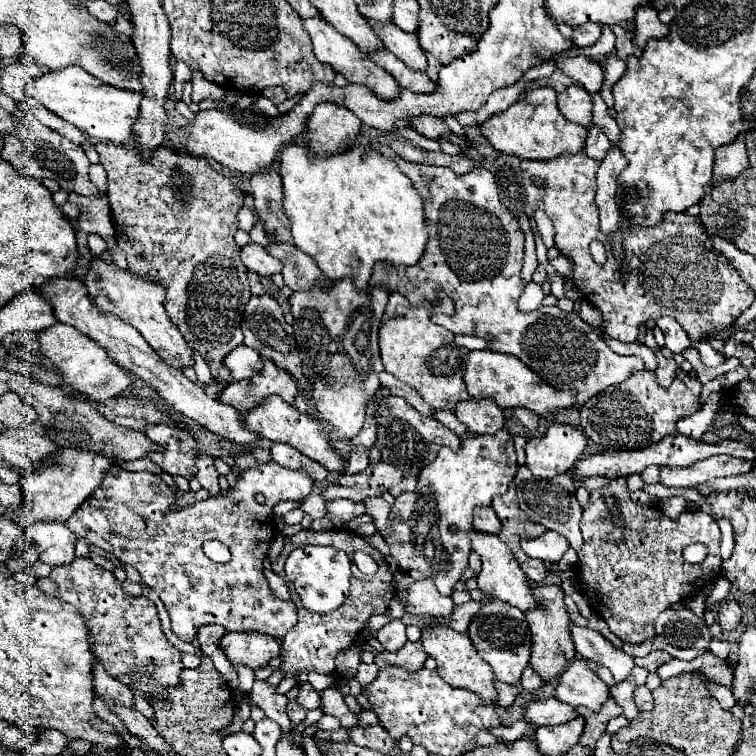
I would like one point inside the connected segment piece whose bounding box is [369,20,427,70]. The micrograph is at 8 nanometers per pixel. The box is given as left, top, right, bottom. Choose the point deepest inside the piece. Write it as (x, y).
(406, 47)

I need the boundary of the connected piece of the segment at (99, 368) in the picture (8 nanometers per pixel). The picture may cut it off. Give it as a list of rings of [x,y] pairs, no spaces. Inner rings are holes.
[[[57,322],[51,328],[39,332],[39,346],[41,346],[41,356],[61,372],[61,378],[67,386],[91,396],[97,402],[121,394],[131,384],[131,376],[125,374],[125,370],[119,368],[107,356],[105,348],[99,346],[89,336],[85,336],[83,332],[75,330],[73,326]]]

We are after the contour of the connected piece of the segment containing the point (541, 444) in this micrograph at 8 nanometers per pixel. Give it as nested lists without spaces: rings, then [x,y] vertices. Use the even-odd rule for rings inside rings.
[[[553,424],[549,432],[541,438],[531,438],[525,446],[527,460],[525,466],[539,478],[553,478],[559,474],[565,474],[567,470],[573,468],[573,464],[579,460],[585,448],[585,434],[569,424]]]

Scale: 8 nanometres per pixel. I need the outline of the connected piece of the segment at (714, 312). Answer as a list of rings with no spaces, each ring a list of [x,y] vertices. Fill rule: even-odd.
[[[585,152],[579,154],[561,154],[553,160],[523,160],[521,162],[521,172],[523,172],[523,184],[525,184],[525,194],[527,202],[533,204],[533,208],[545,210],[545,214],[553,220],[555,224],[555,248],[567,256],[573,262],[573,282],[575,288],[581,292],[581,296],[597,306],[603,314],[603,328],[611,338],[617,338],[621,342],[635,342],[639,336],[639,326],[649,322],[649,320],[659,320],[661,316],[673,316],[689,334],[693,342],[707,338],[713,330],[723,330],[731,326],[741,312],[745,312],[753,300],[755,294],[747,284],[743,284],[743,278],[739,272],[725,260],[721,252],[711,248],[707,244],[707,236],[703,234],[701,222],[695,216],[689,214],[675,214],[667,212],[663,216],[663,222],[651,228],[645,226],[631,226],[631,220],[627,216],[621,216],[619,232],[623,238],[623,258],[619,260],[615,254],[607,256],[607,262],[595,264],[591,254],[589,254],[589,244],[591,240],[601,240],[607,244],[607,234],[601,232],[599,228],[599,208],[595,202],[595,174],[597,174],[599,162],[589,158]],[[539,176],[547,182],[545,188],[537,188],[531,178]],[[619,266],[629,268],[629,278],[631,282],[615,282],[615,272]]]

